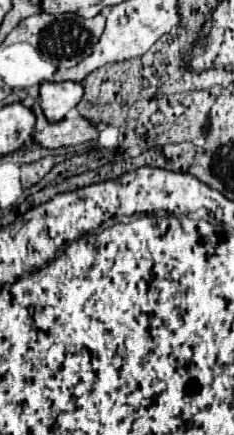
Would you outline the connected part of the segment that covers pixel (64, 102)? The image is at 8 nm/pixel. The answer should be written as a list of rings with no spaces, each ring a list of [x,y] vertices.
[[[44,82],[40,86],[40,106],[48,122],[60,122],[66,112],[78,106],[82,94],[84,88],[78,82]]]

